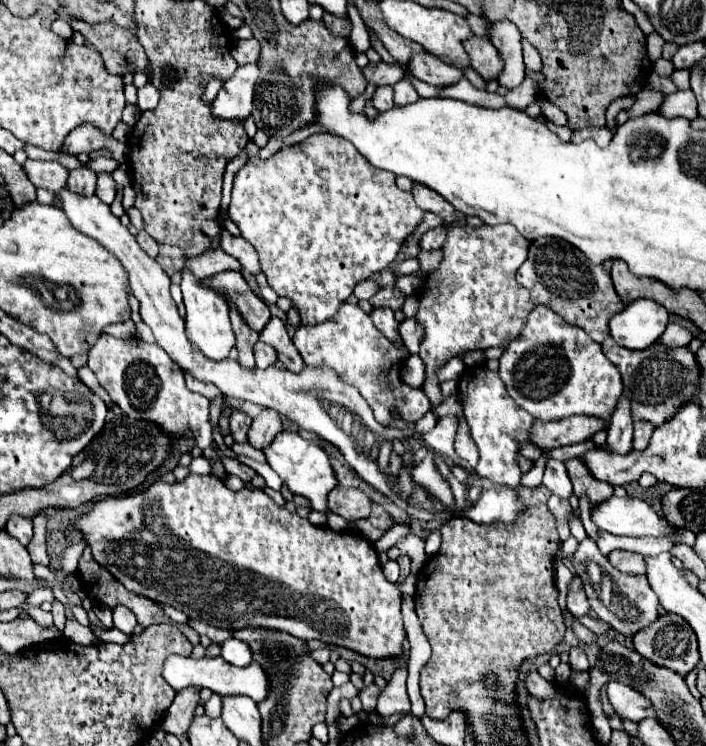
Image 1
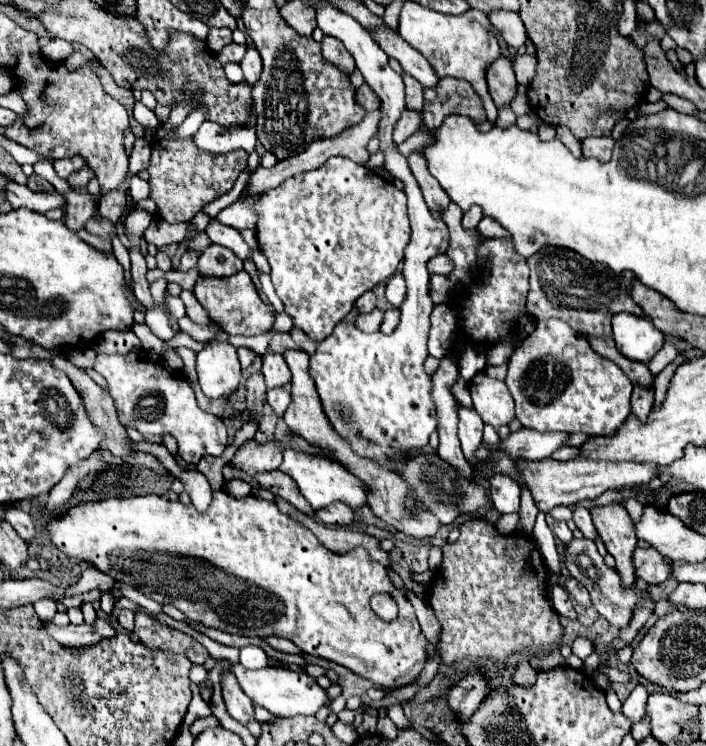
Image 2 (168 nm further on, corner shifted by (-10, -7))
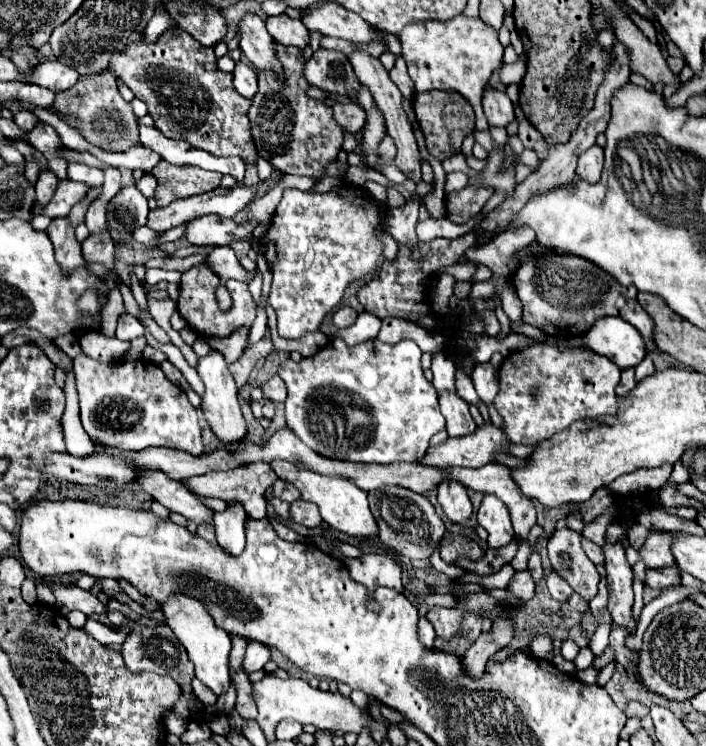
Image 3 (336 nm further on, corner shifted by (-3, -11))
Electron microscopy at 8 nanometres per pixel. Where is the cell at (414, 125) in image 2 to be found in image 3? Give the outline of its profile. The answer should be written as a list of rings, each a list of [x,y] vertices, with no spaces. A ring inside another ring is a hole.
[[[385,135],[381,147],[377,149],[377,155],[381,155],[381,159],[393,159],[395,157],[395,143],[389,135]]]

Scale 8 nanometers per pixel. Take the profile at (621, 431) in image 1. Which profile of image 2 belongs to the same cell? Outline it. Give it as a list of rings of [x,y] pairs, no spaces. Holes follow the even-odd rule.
[[[636,385],[634,391],[632,391],[632,413],[640,421],[646,421],[648,419],[650,411],[652,411],[652,403],[654,403],[654,391]]]

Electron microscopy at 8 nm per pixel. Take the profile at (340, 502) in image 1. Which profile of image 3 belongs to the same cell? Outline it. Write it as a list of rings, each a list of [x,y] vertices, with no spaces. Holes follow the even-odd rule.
[[[303,499],[291,503],[289,515],[291,515],[293,523],[303,525],[303,527],[317,527],[323,521],[317,507],[313,503],[309,503],[309,501],[303,501]]]

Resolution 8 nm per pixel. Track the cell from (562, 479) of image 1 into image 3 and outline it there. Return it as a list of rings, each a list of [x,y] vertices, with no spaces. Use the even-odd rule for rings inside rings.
[[[583,539],[583,551],[587,553],[587,557],[589,557],[595,565],[603,565],[603,563],[605,563],[605,555],[603,555],[601,547],[597,547],[595,543]]]

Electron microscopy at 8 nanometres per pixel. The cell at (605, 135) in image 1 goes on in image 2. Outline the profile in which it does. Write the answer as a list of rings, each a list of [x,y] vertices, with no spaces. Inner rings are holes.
[[[588,137],[582,141],[582,155],[584,157],[596,157],[600,161],[610,161],[614,149],[614,139],[600,139],[600,137]]]

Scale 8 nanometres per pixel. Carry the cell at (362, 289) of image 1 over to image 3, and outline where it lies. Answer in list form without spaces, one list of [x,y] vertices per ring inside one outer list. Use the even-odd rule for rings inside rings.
[[[339,307],[335,313],[333,313],[333,325],[337,329],[343,329],[343,327],[349,327],[353,325],[357,319],[357,311],[351,309],[351,307]]]

